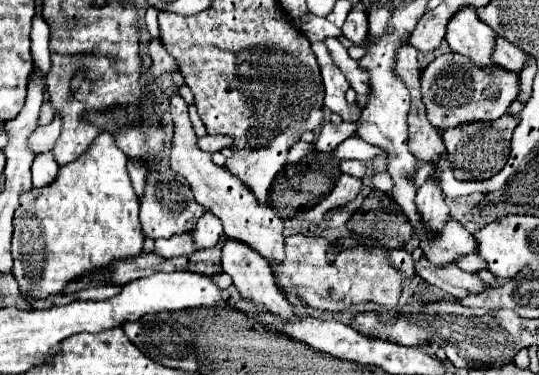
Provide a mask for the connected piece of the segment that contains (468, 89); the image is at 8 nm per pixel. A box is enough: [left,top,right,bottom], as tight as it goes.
[420,53,520,131]

